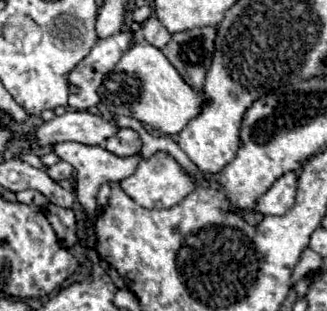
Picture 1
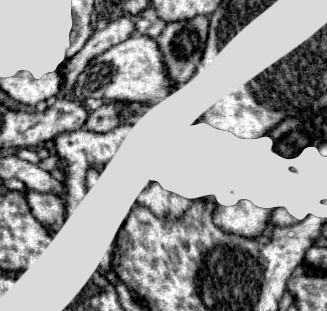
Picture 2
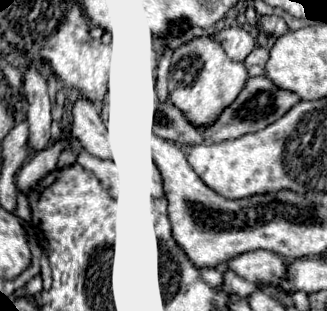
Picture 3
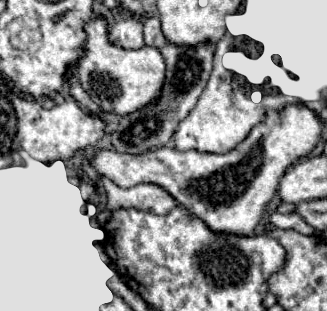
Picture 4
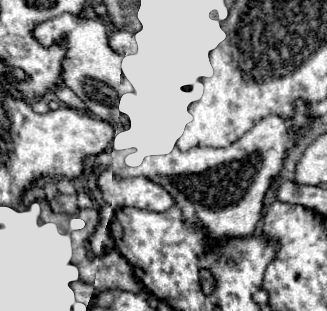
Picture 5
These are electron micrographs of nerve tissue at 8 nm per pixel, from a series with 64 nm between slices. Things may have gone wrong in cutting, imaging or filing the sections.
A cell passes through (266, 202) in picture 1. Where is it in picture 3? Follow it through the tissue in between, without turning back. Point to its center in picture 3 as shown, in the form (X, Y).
(261, 266)

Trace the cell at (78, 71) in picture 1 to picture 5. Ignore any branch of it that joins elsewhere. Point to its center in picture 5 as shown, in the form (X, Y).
(122, 42)

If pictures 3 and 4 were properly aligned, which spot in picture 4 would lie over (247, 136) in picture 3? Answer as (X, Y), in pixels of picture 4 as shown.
(204, 92)

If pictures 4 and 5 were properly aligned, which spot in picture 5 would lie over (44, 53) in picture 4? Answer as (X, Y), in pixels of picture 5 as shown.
(36, 63)

